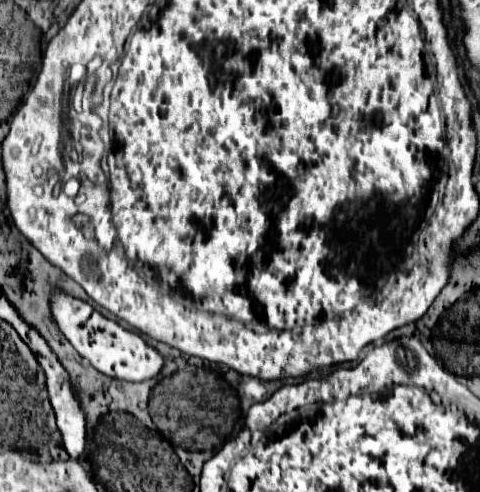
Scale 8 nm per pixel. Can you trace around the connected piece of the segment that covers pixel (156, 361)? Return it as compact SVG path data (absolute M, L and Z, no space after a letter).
M57 291L51 301L51 311L53 311L53 317L55 317L61 333L71 341L71 345L77 349L77 353L81 357L85 357L97 371L101 371L109 377L133 381L133 383L153 379L161 373L165 359L155 347L151 347L139 333L123 329L117 321L103 317L89 303L67 297Z

